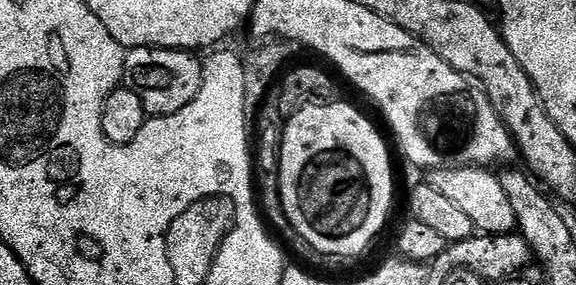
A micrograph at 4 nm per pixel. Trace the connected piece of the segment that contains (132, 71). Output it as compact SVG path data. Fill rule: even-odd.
M150 46L131 47L124 55L123 85L130 92L135 92L138 100L152 116L163 116L182 112L198 88L202 88L204 79L203 61L195 53L186 50L158 50Z

